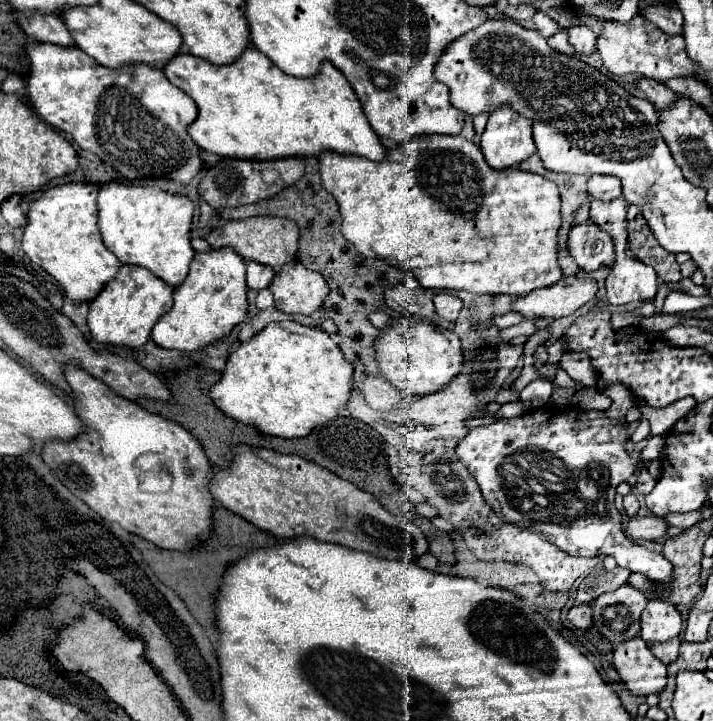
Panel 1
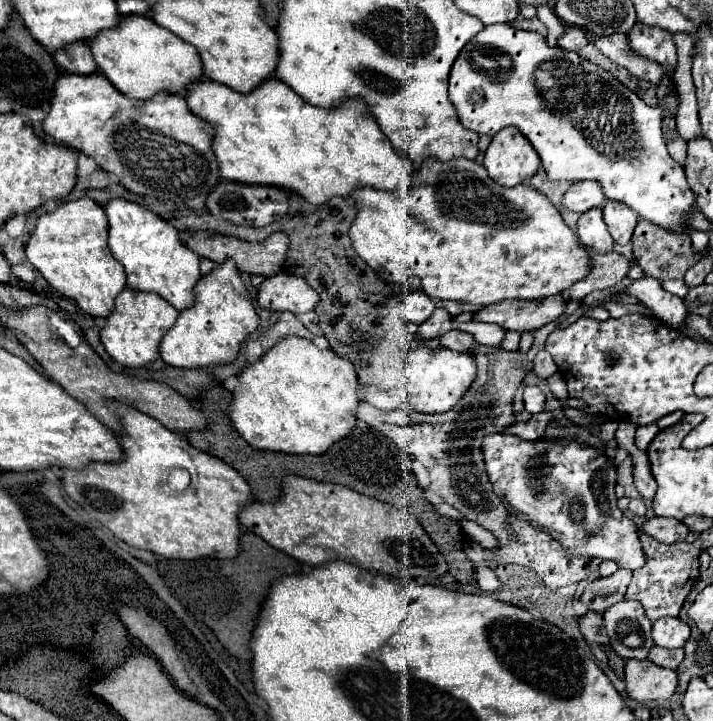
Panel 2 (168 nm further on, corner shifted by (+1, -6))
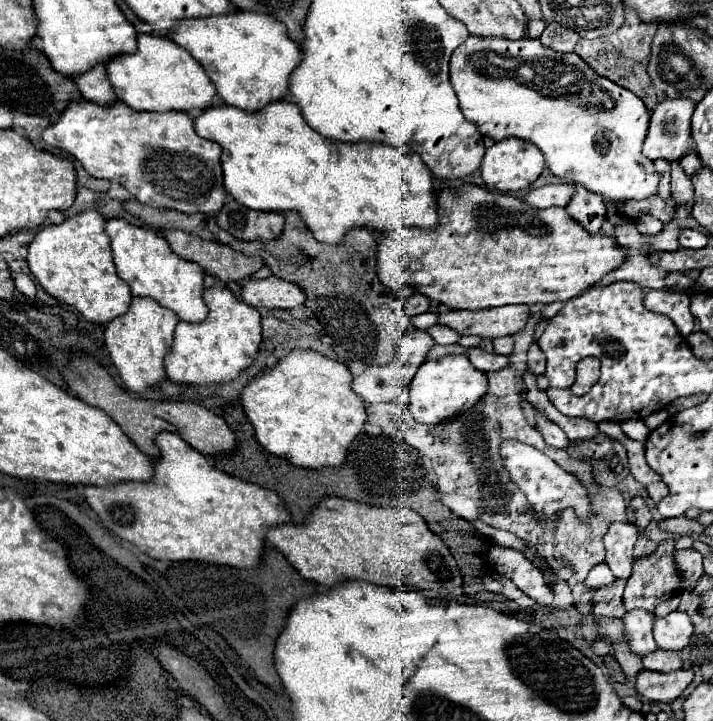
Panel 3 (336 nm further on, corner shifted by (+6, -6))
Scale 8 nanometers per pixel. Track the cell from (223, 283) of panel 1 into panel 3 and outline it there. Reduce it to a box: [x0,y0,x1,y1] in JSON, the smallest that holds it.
[164,286,262,384]

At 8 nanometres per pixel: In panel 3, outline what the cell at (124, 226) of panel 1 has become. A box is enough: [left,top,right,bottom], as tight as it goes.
[106,218,208,322]

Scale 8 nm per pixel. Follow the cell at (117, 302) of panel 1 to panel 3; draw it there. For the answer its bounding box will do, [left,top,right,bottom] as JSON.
[104,296,178,392]

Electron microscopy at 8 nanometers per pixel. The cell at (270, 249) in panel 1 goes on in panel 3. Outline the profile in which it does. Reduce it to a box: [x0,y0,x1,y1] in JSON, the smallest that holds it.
[164,230,264,282]

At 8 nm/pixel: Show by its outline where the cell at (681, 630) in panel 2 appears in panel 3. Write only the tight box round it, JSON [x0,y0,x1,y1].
[654,612,694,650]

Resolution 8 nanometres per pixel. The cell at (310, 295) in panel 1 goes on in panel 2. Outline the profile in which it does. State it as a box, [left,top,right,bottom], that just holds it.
[257,274,319,312]

